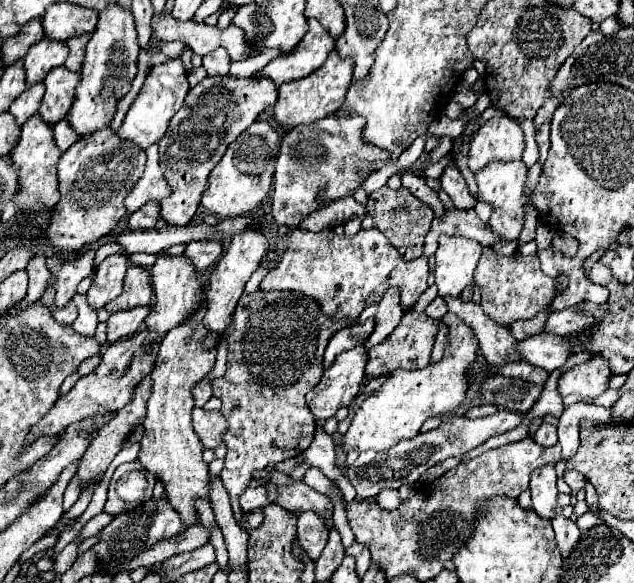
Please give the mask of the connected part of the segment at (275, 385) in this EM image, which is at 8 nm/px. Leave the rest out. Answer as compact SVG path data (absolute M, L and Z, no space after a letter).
M262 290L254 294L244 294L240 298L234 310L234 322L236 330L228 338L228 348L230 348L228 370L222 378L216 378L212 382L212 388L214 396L222 400L220 412L228 420L228 432L224 434L224 444L228 446L228 454L224 458L224 470L220 478L230 494L236 522L244 524L250 512L238 508L240 506L238 498L252 482L252 474L264 470L274 460L296 458L310 446L316 430L316 420L310 414L304 396L322 378L322 354L330 336L348 324L344 324L344 320L340 322L324 316L314 300L304 298L296 292L262 292Z

